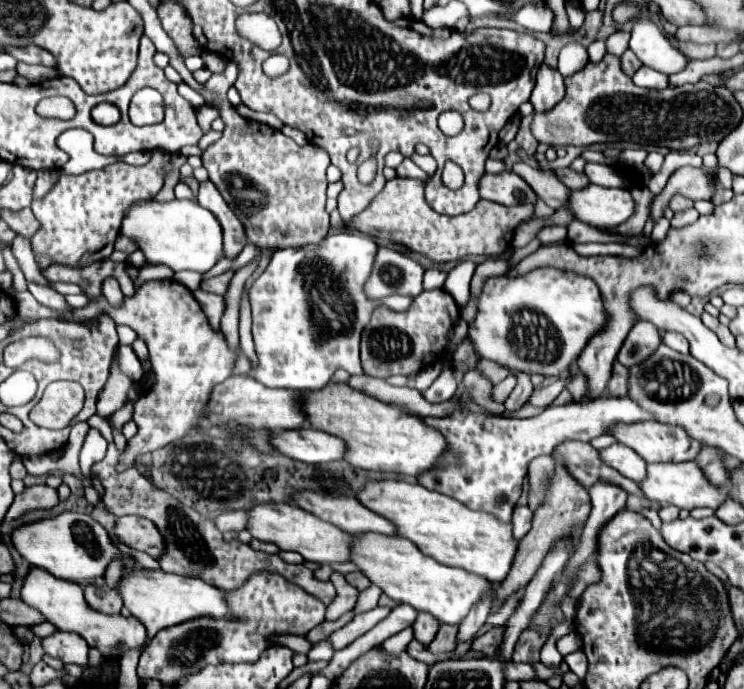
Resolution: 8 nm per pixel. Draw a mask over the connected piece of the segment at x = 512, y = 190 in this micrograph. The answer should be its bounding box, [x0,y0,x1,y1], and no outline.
[479,171,537,205]

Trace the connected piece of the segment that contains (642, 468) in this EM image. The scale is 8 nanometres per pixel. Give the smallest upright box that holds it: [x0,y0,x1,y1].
[599,443,647,483]

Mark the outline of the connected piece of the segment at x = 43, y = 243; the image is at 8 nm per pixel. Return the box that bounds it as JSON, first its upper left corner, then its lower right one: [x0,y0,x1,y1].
[31,151,169,267]

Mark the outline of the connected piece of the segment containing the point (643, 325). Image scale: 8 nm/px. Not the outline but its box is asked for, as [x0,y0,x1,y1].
[617,321,661,367]

